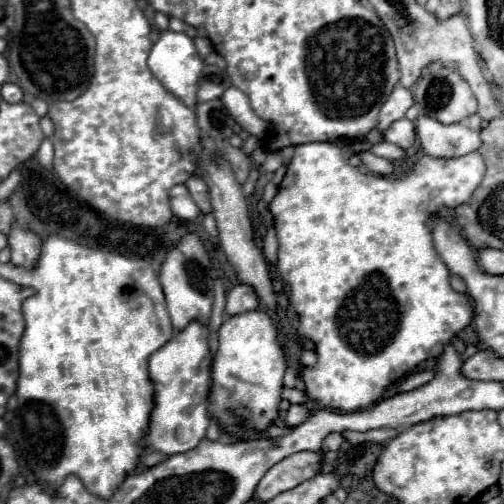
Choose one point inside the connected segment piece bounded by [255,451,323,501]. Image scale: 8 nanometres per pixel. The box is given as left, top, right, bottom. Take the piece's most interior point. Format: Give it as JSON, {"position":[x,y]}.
{"position":[289,472]}

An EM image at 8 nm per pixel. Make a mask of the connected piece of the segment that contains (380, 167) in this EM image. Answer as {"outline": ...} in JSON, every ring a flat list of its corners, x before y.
{"outline":[[371,151,361,153,359,159,361,159,361,163,367,167,367,171,371,171,371,173,379,173,379,175,389,175,389,173,393,173,391,161,383,159,383,157,377,157,377,155,373,155]]}

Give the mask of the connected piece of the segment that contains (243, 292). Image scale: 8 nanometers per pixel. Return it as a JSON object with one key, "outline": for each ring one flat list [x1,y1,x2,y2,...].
{"outline":[[235,285,227,293,227,305,225,305,225,313,227,315,253,311,257,307,259,307,259,299,257,299,255,289,251,285]]}

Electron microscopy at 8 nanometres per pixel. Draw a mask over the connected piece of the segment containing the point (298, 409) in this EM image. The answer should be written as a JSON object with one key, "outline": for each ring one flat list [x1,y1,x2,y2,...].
{"outline":[[291,405,289,411,283,417,283,427,297,427,301,425,307,417,311,415,311,411,305,405]]}

